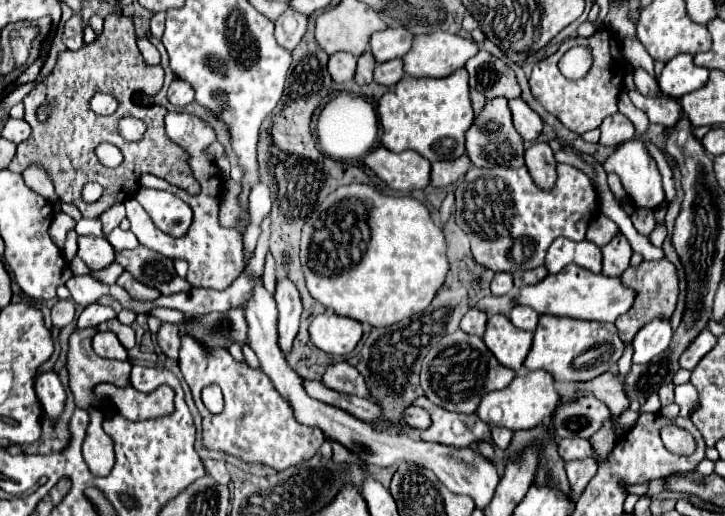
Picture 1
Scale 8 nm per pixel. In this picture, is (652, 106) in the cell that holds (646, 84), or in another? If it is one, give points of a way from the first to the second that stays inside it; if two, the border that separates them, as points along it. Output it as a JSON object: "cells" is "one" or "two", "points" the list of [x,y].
{"cells":"two","points":[[636,90],[638,90],[642,95],[645,95],[646,97],[659,96]]}

